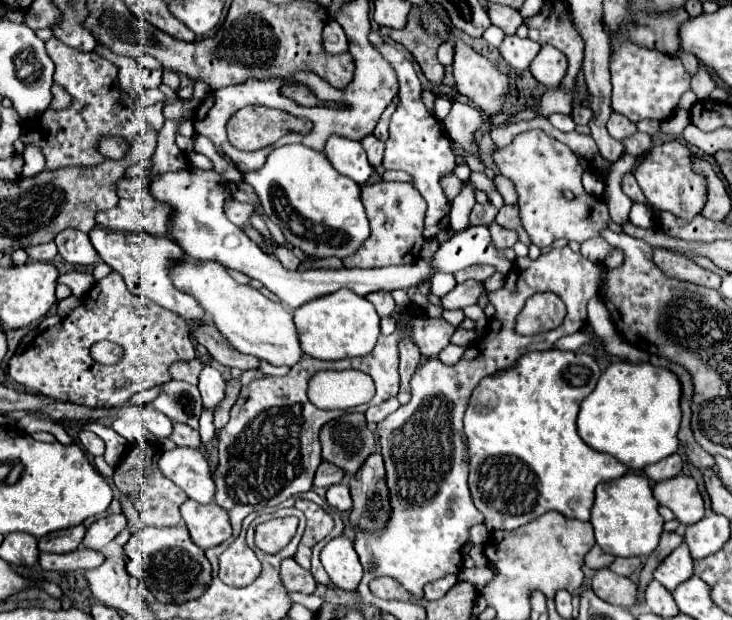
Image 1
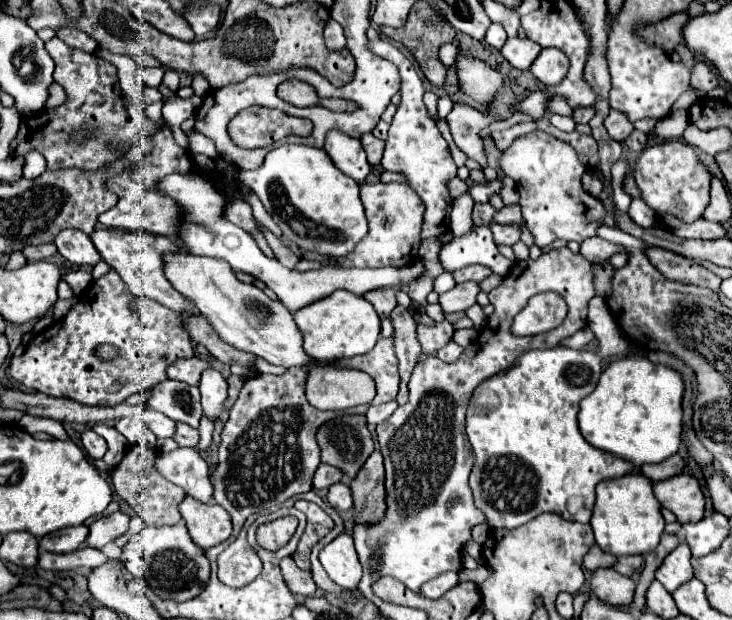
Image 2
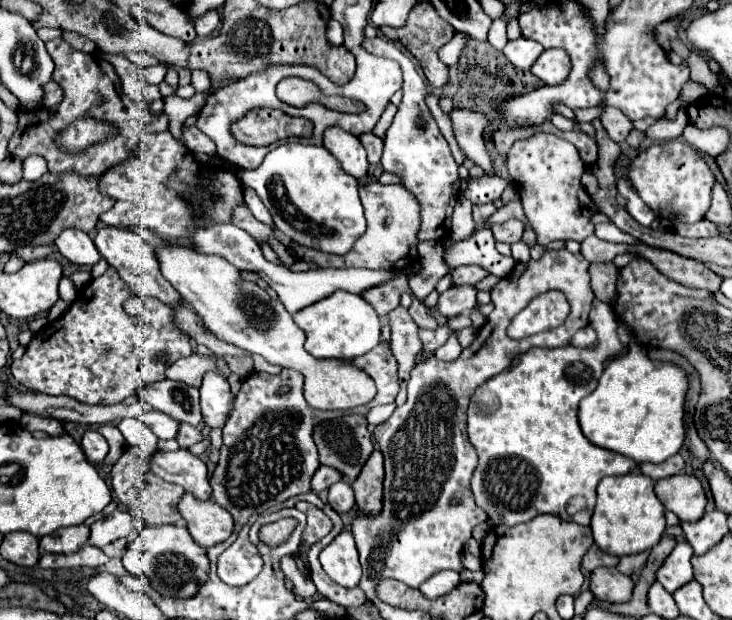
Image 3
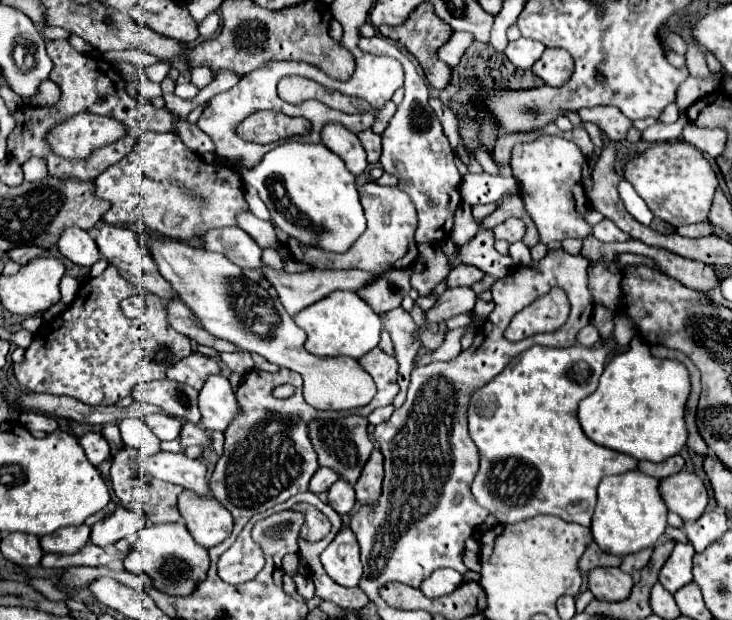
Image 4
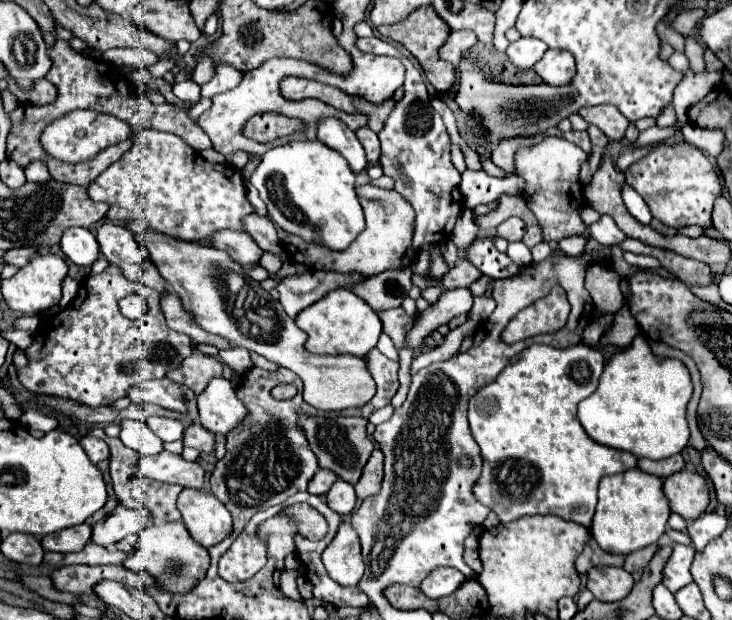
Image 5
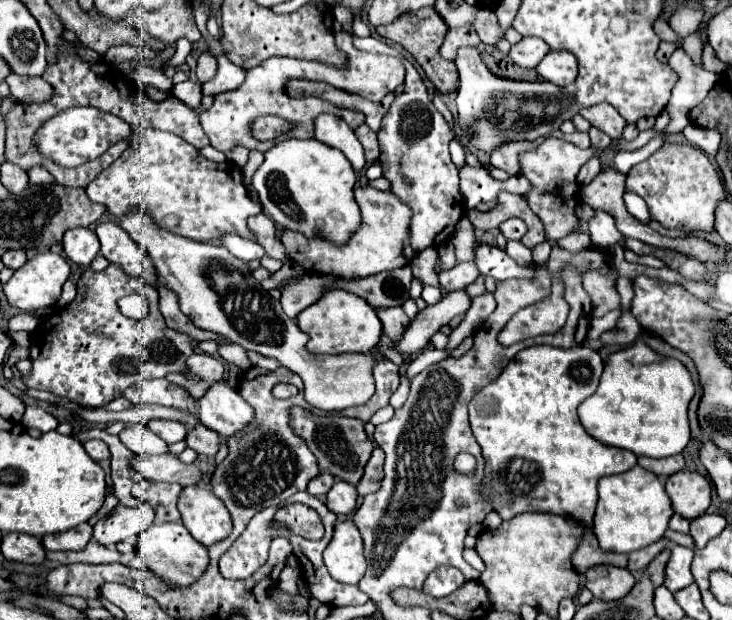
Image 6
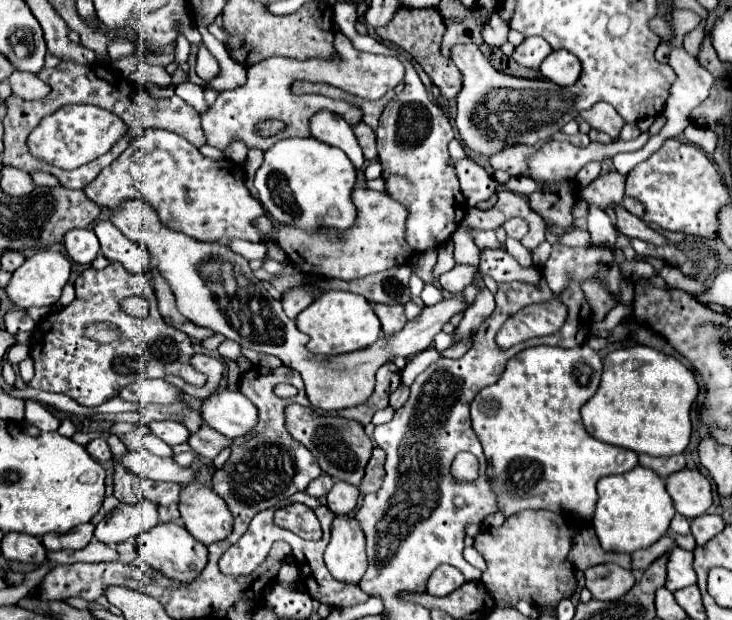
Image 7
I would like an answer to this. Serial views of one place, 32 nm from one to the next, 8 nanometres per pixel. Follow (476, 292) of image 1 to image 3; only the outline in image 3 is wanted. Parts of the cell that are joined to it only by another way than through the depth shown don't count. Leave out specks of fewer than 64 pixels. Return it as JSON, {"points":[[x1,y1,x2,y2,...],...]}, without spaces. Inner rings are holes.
{"points":[[452,286,444,294,440,294,440,300,436,304,436,310,444,318,452,318,456,314,468,312,476,306,476,288,474,286]]}

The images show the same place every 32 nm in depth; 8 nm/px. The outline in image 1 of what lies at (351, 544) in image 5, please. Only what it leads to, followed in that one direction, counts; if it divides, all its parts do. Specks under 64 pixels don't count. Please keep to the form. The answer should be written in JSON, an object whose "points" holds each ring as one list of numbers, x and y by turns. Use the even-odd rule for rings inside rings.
{"points":[[338,536,320,552,320,562,336,588,354,592,362,580,362,564,348,536]]}

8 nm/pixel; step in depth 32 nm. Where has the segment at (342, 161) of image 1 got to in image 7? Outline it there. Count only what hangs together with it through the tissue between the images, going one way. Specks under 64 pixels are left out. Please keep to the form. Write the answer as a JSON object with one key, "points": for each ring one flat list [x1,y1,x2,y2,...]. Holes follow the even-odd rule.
{"points":[[320,110,312,114,310,134,324,144,340,148,356,168,364,164,364,156,352,132,352,126,342,116,336,116,334,112,328,112,328,110]]}

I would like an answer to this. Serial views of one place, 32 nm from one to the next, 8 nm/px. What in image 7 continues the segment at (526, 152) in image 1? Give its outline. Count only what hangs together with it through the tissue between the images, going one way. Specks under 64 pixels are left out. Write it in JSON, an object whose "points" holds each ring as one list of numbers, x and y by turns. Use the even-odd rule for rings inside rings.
{"points":[[642,132,638,138,630,140,630,142,624,142,624,140,612,140,608,144,602,144,602,142,590,142,588,148,578,148,570,142,558,142,558,140,548,140,536,154,532,154,528,158,528,166,530,166,530,176,536,178,536,180,546,180,550,186,544,188,544,194,530,194,530,206,534,212,538,212,546,226,550,226,550,230,556,234,556,236,562,236,566,234,566,230,570,228,572,224,572,206,576,202,576,196,574,196,574,176,576,172,588,164,588,162,602,162,606,158,614,158,616,154,620,152,634,152,634,150,640,150,644,144,648,142,648,134]]}

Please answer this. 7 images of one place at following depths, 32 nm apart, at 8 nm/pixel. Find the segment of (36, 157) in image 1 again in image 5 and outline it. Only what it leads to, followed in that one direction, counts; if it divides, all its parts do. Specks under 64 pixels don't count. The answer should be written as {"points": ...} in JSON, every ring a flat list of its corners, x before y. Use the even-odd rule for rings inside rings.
{"points":[[32,162,30,168,26,166,24,172,26,172,28,182,46,182,50,178,50,172,48,172,48,168,42,162]]}

